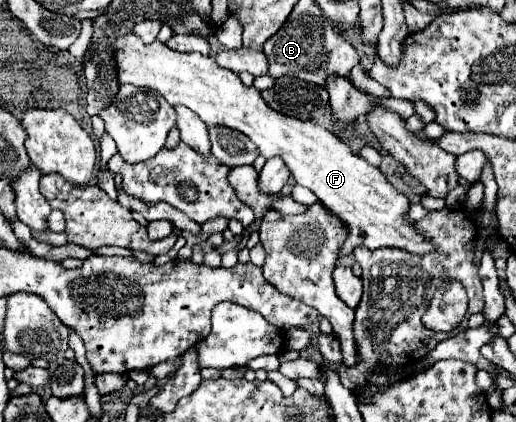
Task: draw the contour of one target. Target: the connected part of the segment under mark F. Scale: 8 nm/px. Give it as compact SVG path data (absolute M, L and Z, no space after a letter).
M137 35L119 37L113 43L113 51L119 81L135 81L137 87L151 87L159 91L171 105L189 107L207 127L223 125L245 133L267 159L275 155L283 157L295 181L311 189L327 209L337 213L347 223L349 237L341 249L341 257L351 253L355 247L399 247L411 251L413 255L435 251L435 243L431 243L431 239L415 227L415 221L407 217L407 195L399 193L379 167L359 159L343 137L313 121L287 117L267 107L255 87L243 85L237 73L219 67L213 57L179 53L163 45L159 39L151 45L143 45Z

